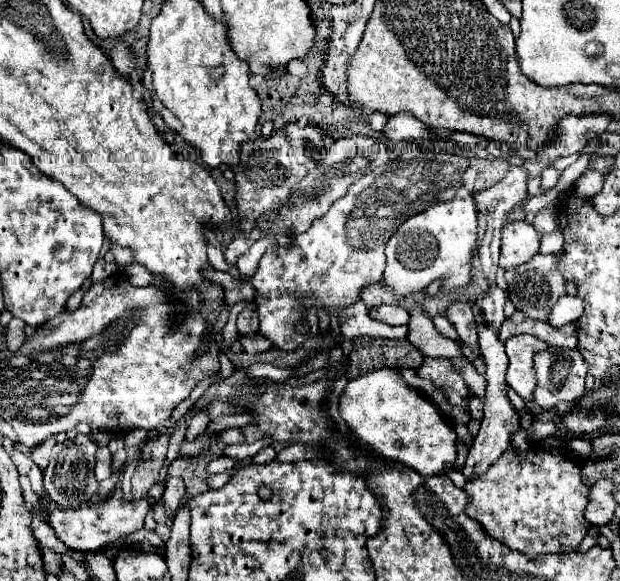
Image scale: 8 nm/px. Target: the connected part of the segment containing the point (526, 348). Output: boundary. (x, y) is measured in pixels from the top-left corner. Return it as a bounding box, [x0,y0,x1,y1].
[505,335,549,405]

